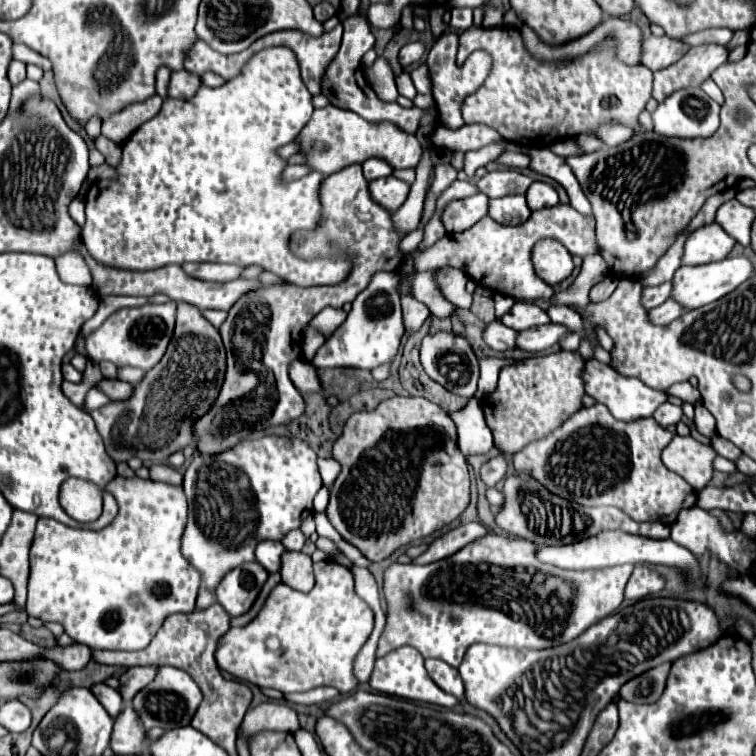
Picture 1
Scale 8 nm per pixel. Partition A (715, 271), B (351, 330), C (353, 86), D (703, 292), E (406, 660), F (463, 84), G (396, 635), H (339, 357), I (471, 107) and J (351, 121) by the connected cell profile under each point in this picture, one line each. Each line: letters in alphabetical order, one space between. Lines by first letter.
A D
B H
C
E
F
G
I
J

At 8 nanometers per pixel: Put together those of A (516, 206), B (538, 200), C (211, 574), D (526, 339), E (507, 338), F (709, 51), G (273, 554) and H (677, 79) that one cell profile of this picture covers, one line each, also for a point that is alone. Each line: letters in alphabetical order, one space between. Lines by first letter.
A
B
C
D
E
F H
G

